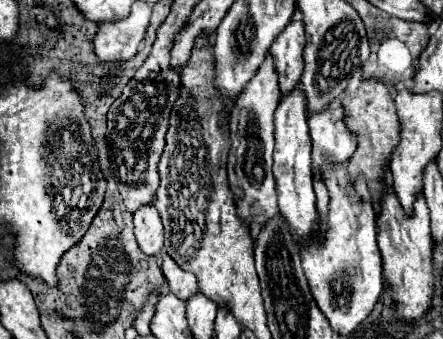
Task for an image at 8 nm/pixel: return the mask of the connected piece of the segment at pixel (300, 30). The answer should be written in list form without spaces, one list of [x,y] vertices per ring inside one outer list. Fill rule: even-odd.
[[[290,22],[270,48],[270,56],[278,72],[278,86],[282,96],[286,96],[288,92],[292,92],[292,88],[298,86],[298,80],[304,70],[304,60],[302,60],[304,44],[306,44],[304,24]]]

